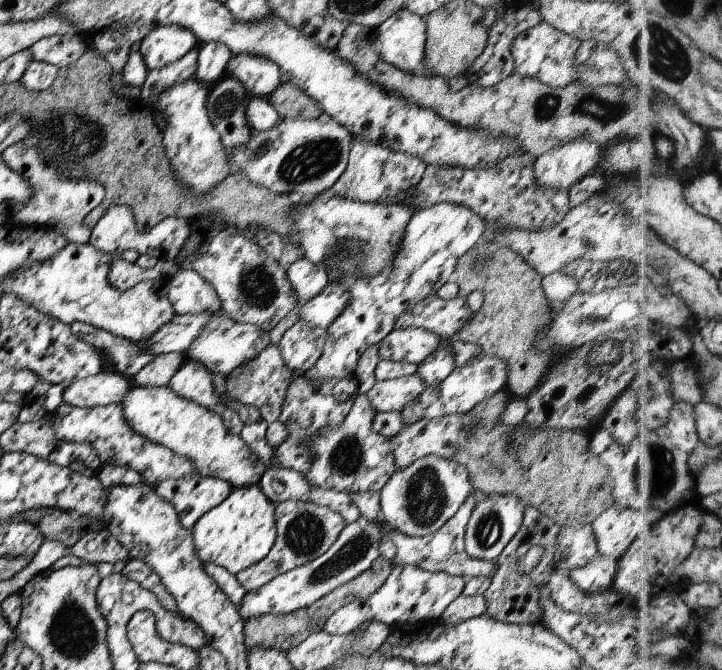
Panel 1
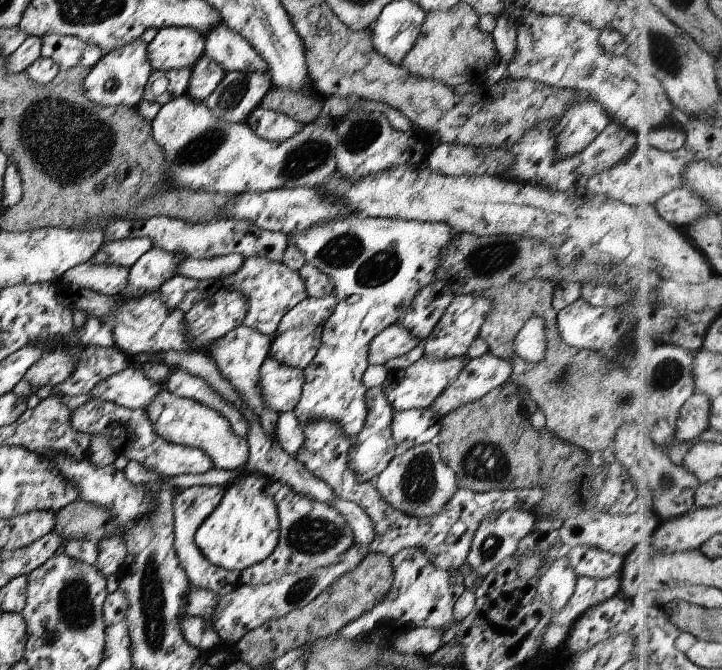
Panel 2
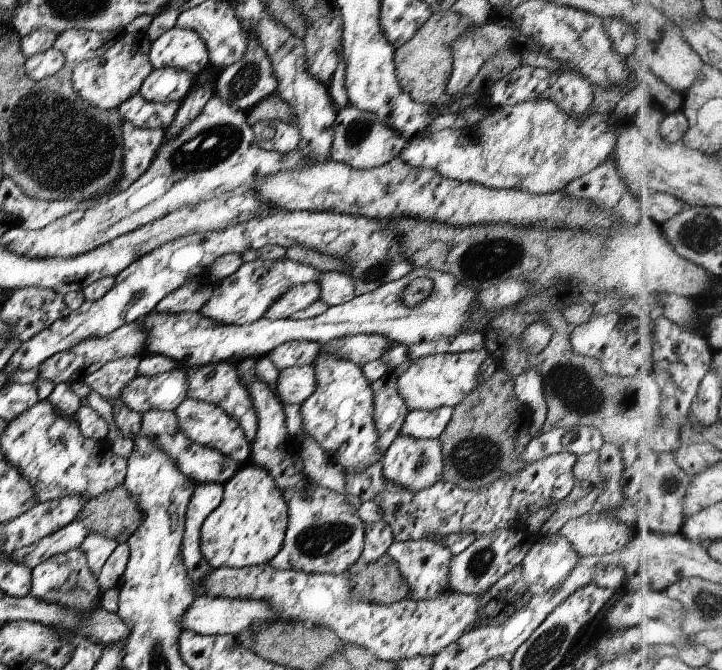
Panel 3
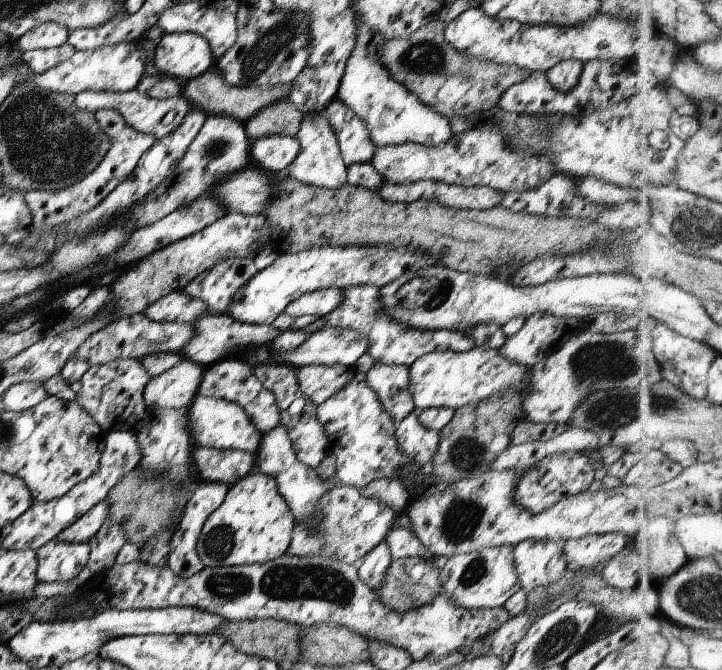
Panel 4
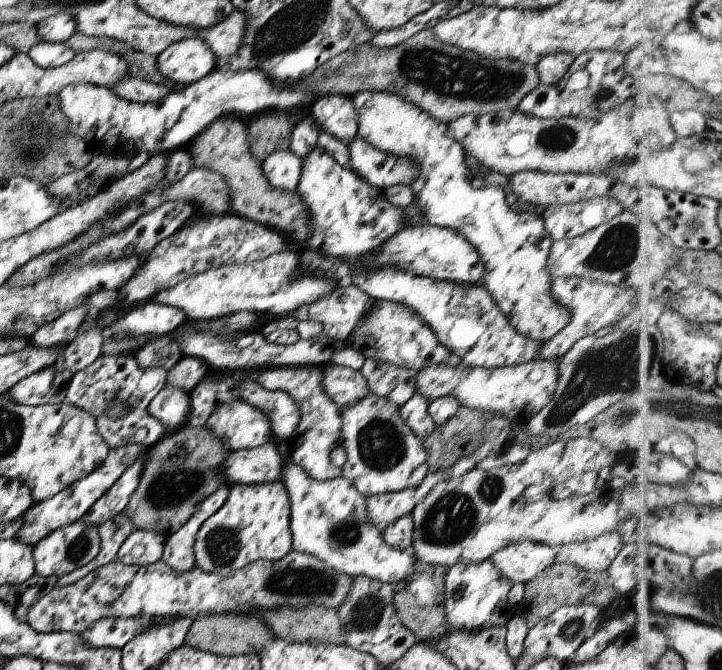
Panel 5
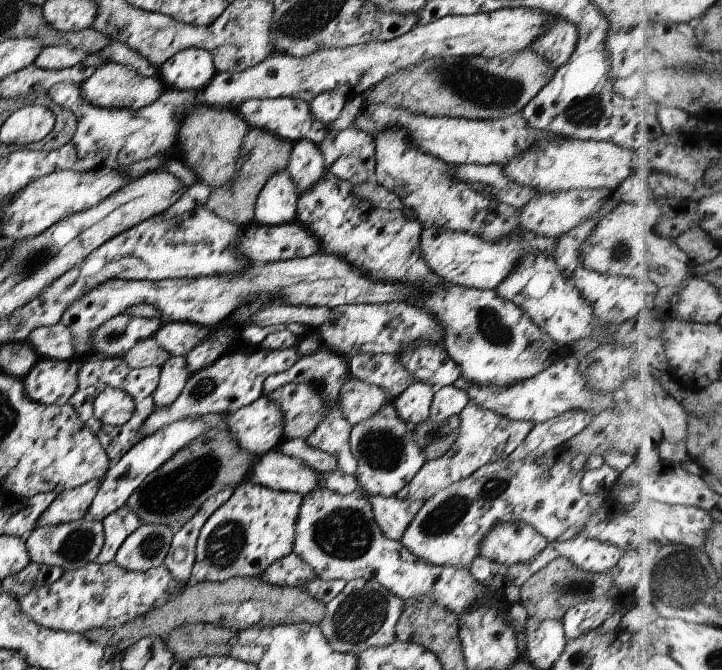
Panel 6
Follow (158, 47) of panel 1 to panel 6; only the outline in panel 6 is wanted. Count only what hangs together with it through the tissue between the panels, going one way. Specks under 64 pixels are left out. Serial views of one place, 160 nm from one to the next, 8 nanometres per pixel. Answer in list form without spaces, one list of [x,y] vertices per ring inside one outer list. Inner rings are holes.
[[[184,48],[157,67],[157,75],[169,89],[203,88],[215,74],[211,53],[202,48]]]

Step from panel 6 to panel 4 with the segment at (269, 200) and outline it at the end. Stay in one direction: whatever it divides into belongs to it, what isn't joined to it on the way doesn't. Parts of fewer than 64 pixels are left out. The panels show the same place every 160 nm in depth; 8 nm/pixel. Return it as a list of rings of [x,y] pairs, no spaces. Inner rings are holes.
[[[272,134],[251,142],[250,156],[254,165],[265,172],[284,172],[298,153],[298,140],[288,134]]]

